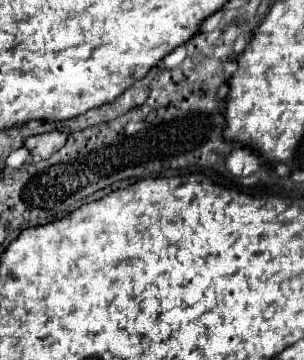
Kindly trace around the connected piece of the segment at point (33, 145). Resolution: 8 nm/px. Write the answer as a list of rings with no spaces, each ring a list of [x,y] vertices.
[[[63,131],[31,135],[25,141],[25,147],[31,151],[31,155],[39,155],[41,159],[47,159],[47,157],[51,157],[55,151],[59,151],[65,145],[67,137],[69,137],[69,133],[63,133]]]

